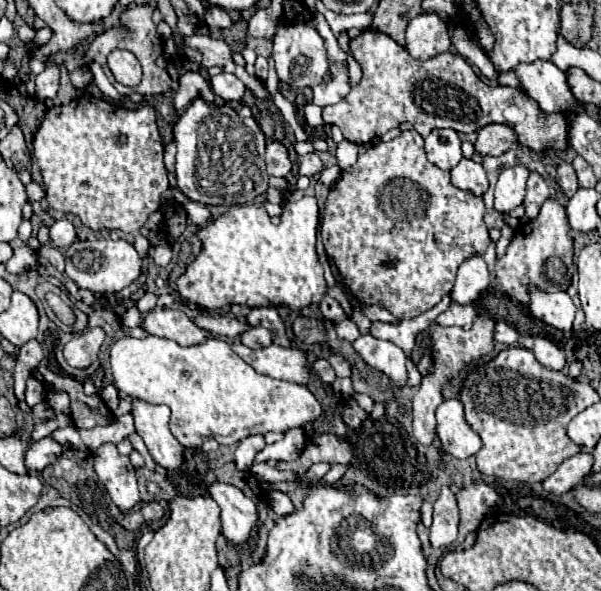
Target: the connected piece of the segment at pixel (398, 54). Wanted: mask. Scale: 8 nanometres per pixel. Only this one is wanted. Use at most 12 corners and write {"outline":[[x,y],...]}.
{"outline":[[371,27],[349,41],[363,77],[323,107],[355,145],[401,123],[515,129],[567,147],[565,115],[483,83],[461,55],[419,61]]}

